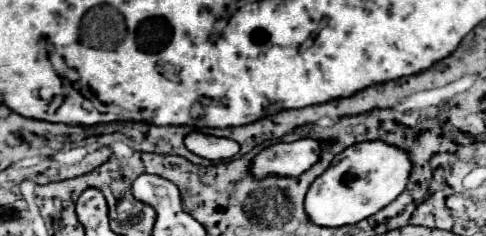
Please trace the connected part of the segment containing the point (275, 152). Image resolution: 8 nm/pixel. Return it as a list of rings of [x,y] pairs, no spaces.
[[[312,137],[294,143],[270,145],[254,157],[252,173],[256,175],[256,179],[262,179],[264,175],[298,177],[318,161],[320,147],[322,141]]]

